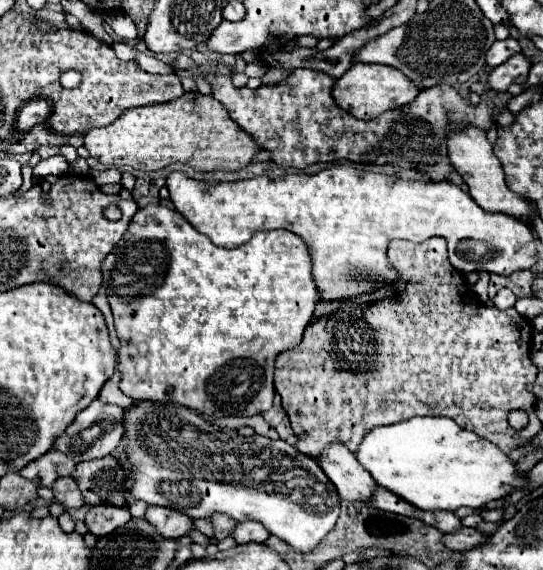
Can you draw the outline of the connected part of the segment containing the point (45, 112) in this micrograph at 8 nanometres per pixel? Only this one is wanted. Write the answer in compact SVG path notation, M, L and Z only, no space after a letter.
M42 98L30 100L30 102L26 102L26 104L22 106L22 110L18 112L16 128L18 128L20 132L28 132L32 126L44 124L48 116L50 116L50 102L48 102L48 100L42 100Z

